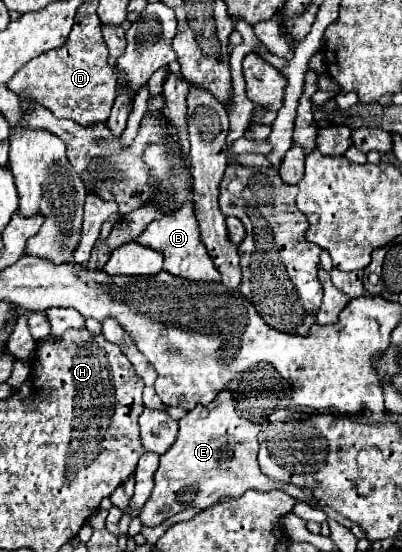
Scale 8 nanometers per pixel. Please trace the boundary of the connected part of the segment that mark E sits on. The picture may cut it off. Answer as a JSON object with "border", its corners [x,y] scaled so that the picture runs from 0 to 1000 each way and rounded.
{"border":[[[570,703],[550,707],[515,736],[485,736],[445,761],[445,790],[420,819],[400,822],[396,848],[381,862],[381,891],[356,917],[346,938],[356,953],[391,953],[420,935],[465,920],[525,920],[555,902],[595,902],[614,888],[669,891],[709,888],[734,906],[784,909],[774,891],[669,870],[639,841],[639,783],[644,768],[604,757],[585,739],[585,721]]]}

